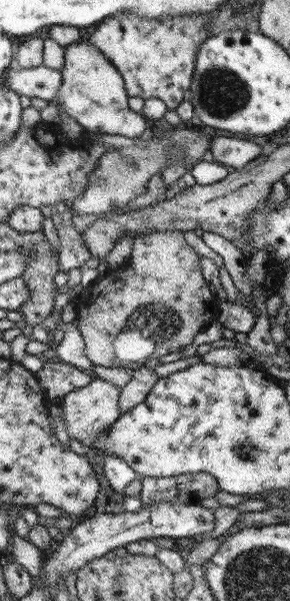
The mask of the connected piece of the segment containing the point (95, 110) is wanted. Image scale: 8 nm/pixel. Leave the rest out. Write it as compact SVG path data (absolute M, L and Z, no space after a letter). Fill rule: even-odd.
M85 34L77 42L65 47L62 84L58 91L58 101L62 109L74 119L85 132L95 134L124 135L138 139L150 125L142 113L136 113L128 106L128 98L122 75L110 61L92 47Z

